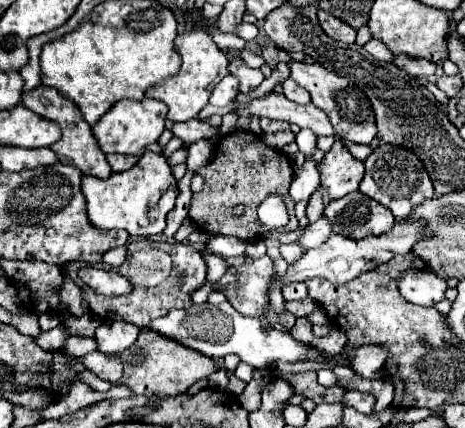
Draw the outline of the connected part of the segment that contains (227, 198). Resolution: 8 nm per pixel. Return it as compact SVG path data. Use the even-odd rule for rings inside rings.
M236 129L228 135L224 135L216 145L214 159L206 167L198 169L196 173L204 177L204 189L200 193L192 193L188 217L198 225L200 231L206 231L210 235L238 237L242 241L250 241L250 239L260 237L262 233L266 233L266 225L260 223L256 209L272 193L282 195L286 209L288 209L290 221L284 227L284 231L298 229L298 221L294 217L294 201L288 195L288 187L292 181L290 159L284 153L264 145L256 133ZM240 203L246 207L246 211L242 217L236 219L232 215L232 209Z

